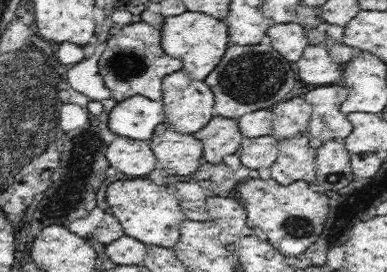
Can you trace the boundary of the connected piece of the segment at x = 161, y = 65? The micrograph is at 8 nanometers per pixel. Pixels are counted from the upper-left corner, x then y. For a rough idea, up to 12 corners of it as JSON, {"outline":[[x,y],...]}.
{"outline":[[143,21],[105,38],[99,75],[118,103],[162,100],[183,68],[162,31]]}

